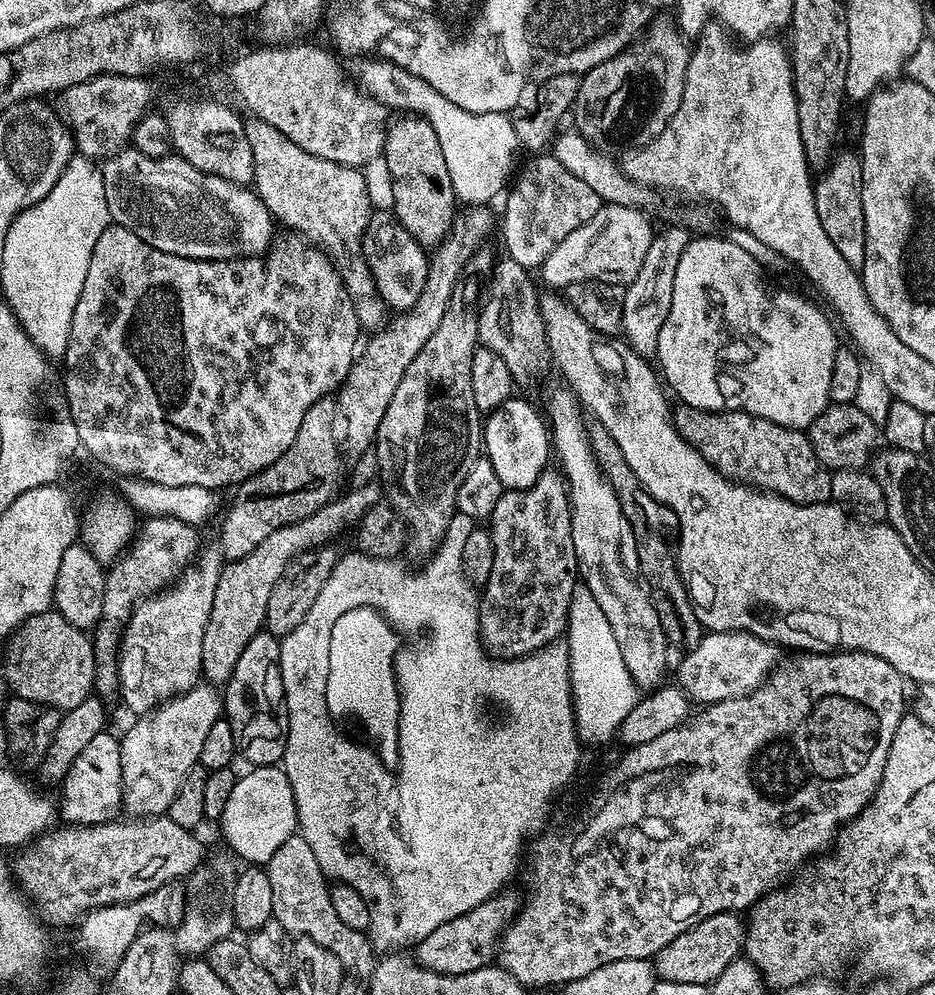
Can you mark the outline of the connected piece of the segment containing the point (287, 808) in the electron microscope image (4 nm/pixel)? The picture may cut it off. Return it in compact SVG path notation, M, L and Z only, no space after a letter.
M256 766L237 779L234 790L226 802L226 810L220 816L218 827L224 831L224 840L241 856L248 860L249 865L264 866L267 865L270 858L274 858L274 850L286 842L298 828L298 809L294 802L294 794L290 790L290 782L286 778L283 767L280 766Z

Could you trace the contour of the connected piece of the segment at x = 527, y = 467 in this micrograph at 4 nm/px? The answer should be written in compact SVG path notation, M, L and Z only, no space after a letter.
M513 398L487 413L482 424L482 448L506 490L529 488L549 467L550 428L545 417L536 413L534 405Z

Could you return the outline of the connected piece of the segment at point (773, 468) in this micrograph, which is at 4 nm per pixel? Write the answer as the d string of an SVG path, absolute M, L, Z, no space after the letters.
M680 404L677 409L677 412L675 409L671 413L670 419L678 434L686 442L690 442L690 446L697 448L702 458L706 458L706 462L710 462L729 480L781 496L795 504L823 504L832 500L832 477L829 469L825 468L814 454L812 441L803 431L778 426L761 416L752 416L749 412L711 412L689 404Z

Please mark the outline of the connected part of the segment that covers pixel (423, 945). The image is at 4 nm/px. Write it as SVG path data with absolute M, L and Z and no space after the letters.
M504 890L491 896L486 902L474 906L474 910L458 918L444 920L442 926L434 930L434 934L426 934L416 941L415 962L426 971L446 976L469 974L471 971L491 965L498 952L500 937L506 925L511 923L519 911L519 905L519 901L515 900L508 890Z

